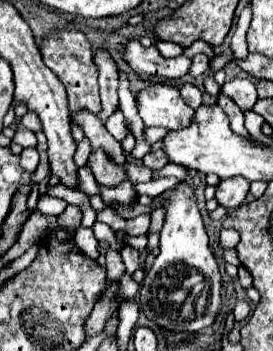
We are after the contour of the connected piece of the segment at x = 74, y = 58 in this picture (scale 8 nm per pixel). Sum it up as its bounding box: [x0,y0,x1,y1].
[41,31,101,113]

